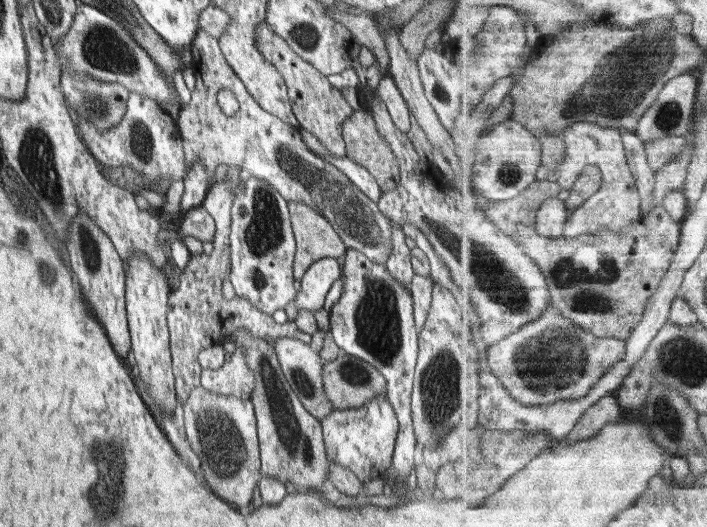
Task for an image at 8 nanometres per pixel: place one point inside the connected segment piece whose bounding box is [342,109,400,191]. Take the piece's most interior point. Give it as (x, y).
(364, 145)

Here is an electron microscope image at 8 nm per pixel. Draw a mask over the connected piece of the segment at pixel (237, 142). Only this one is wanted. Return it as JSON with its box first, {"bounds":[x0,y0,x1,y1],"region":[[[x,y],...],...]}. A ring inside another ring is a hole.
{"bounds":[177,29,392,264],"region":[[[199,29],[190,49],[194,60],[195,88],[190,102],[180,109],[177,122],[185,152],[184,178],[198,163],[208,174],[206,184],[210,186],[215,182],[215,168],[219,164],[238,166],[243,173],[272,185],[286,202],[298,201],[316,208],[328,219],[347,250],[358,250],[372,262],[385,264],[392,248],[391,224],[377,203],[371,201],[333,164],[310,152],[302,141],[299,127],[283,122],[257,104],[230,68],[217,38]],[[222,88],[232,90],[240,104],[240,110],[234,116],[228,117],[218,105],[216,94]]]}

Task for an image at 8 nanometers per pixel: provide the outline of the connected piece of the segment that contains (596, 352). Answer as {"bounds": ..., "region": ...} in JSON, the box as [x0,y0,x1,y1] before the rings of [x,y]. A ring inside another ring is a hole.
{"bounds":[489,304,628,406],"region":[[[552,304],[542,316],[508,338],[492,345],[489,360],[494,374],[512,390],[512,396],[526,406],[578,400],[593,393],[601,378],[627,357],[628,341],[598,337]]]}

